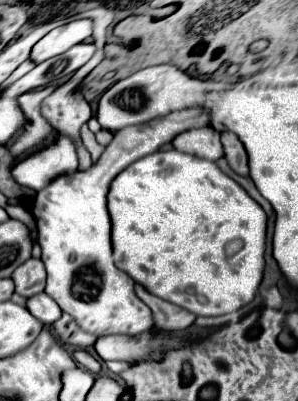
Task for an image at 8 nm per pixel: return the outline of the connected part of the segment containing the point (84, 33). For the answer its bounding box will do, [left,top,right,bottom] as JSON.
[31,19,93,63]

